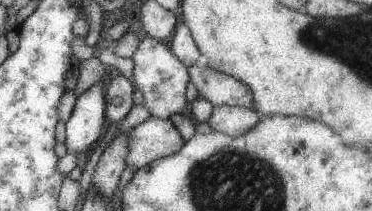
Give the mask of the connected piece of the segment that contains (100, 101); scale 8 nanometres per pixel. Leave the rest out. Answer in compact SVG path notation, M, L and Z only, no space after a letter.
M105 74L77 97L75 108L66 122L67 153L78 156L85 152L99 136L105 124Z

